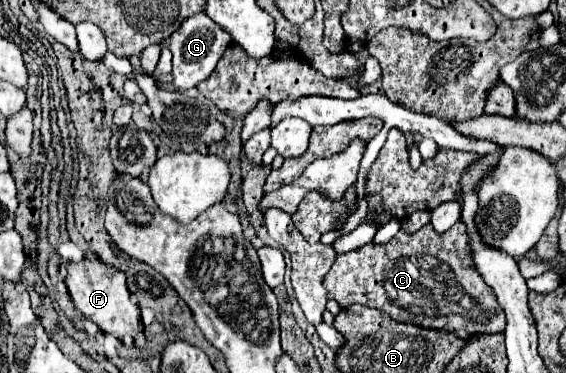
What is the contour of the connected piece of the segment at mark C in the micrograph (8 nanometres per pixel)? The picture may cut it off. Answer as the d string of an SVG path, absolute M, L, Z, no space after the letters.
M462 221L452 225L446 233L434 233L434 227L430 223L418 229L414 235L400 229L384 245L366 243L362 245L362 249L338 255L322 283L326 285L328 299L336 301L342 309L360 303L372 309L380 309L400 323L414 323L428 329L456 331L460 337L470 337L476 333L502 333L506 325L502 307L498 305L492 289L484 283L484 279L478 275L472 263L466 225L462 225Z

